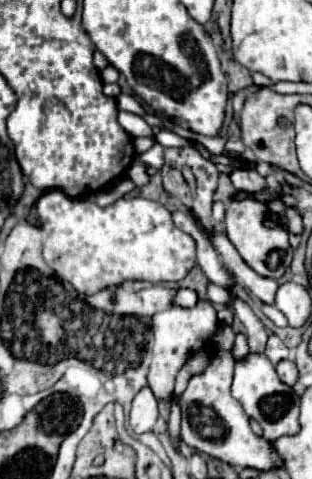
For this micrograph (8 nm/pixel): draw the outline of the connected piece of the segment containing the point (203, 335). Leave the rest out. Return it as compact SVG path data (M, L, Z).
M198 301L192 309L184 309L172 305L152 317L152 333L154 333L154 349L152 349L152 365L148 371L148 387L158 399L170 399L174 391L174 381L182 365L188 361L192 351L202 347L212 349L210 337L218 329L216 309L208 301Z

